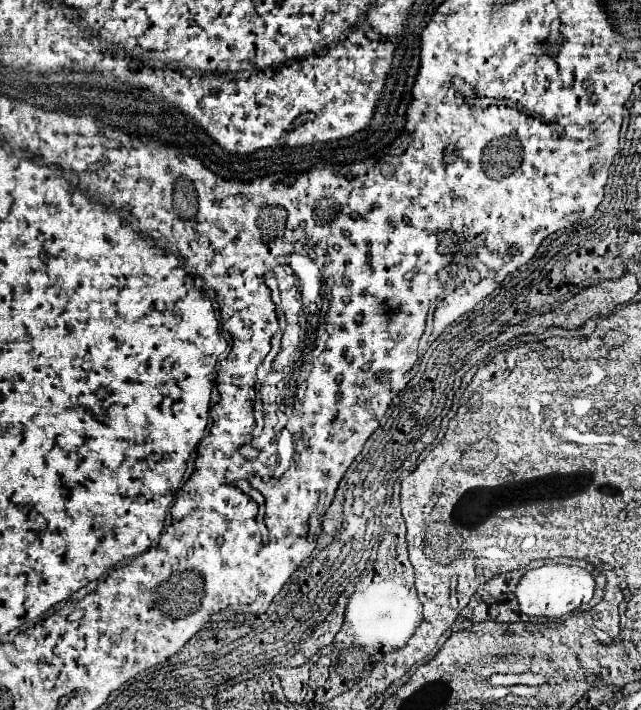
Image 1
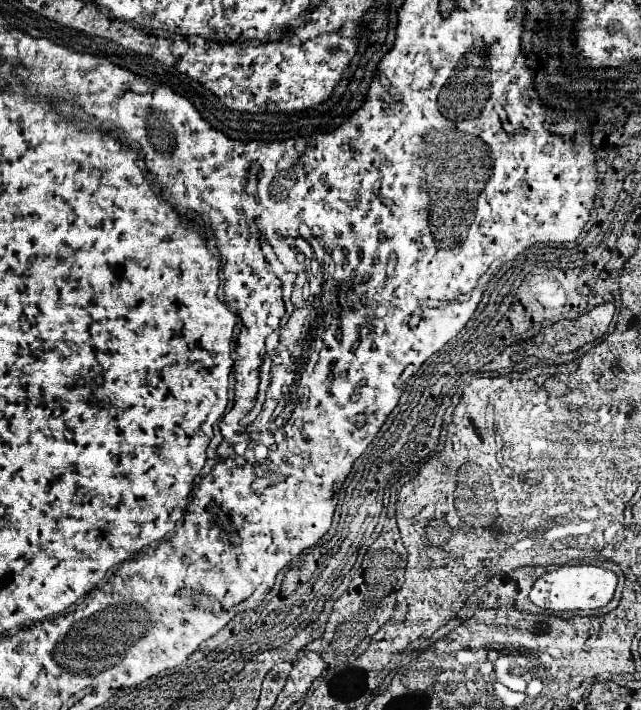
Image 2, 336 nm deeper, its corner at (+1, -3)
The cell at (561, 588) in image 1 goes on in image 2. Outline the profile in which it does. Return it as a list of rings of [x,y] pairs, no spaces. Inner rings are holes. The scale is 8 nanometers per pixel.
[[[563,565],[555,571],[539,577],[531,589],[531,601],[549,611],[579,611],[579,609],[601,609],[605,607],[615,593],[617,575],[605,567],[597,565]]]

